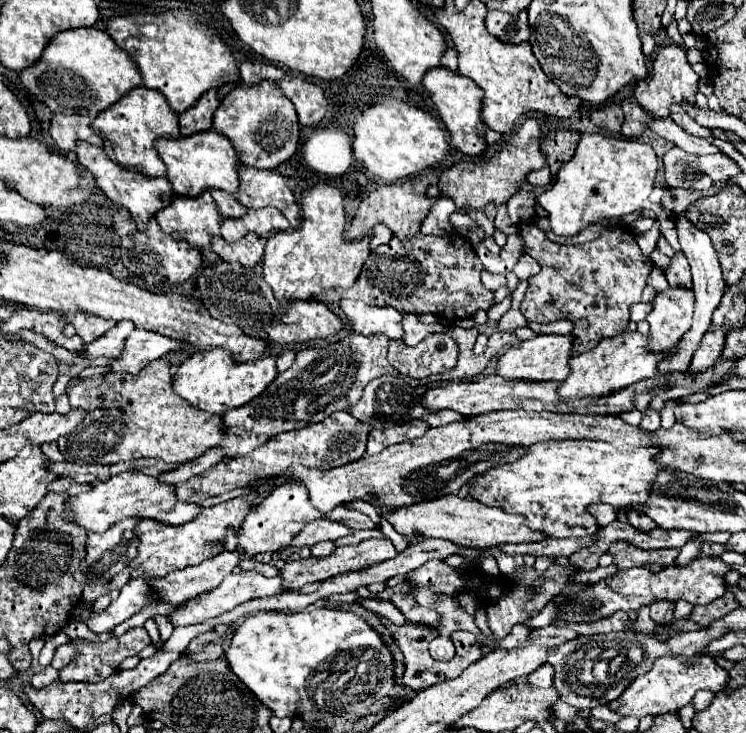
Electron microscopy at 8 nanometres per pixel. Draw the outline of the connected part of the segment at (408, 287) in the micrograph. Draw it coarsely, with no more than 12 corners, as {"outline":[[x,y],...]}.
{"outline":[[458,233],[380,245],[344,299],[466,319],[494,307]]}

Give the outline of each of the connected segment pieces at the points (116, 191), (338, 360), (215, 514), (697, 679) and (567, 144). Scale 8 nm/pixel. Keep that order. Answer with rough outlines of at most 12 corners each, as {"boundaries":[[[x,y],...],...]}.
{"boundaries":[[[80,143],[76,157],[138,229],[172,201],[166,177],[124,169],[104,149]],[[388,337],[300,349],[260,397],[224,413],[228,449],[160,475],[182,483],[276,433],[346,411],[392,373]],[[248,497],[204,509],[184,525],[142,519],[144,579],[236,549]],[[706,651],[662,655],[608,707],[676,713],[696,691],[720,693],[728,671]],[[550,131],[540,139],[552,177],[572,159],[580,131]]]}

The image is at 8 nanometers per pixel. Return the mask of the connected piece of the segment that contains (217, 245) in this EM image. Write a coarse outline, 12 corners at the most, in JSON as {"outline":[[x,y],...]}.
{"outline":[[212,237],[212,251],[222,261],[256,267],[264,253],[260,237],[228,243]]}

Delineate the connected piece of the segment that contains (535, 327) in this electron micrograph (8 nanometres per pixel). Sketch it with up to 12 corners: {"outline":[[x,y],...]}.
{"outline":[[567,319],[549,324],[528,322],[538,334],[570,334],[574,324]]}

